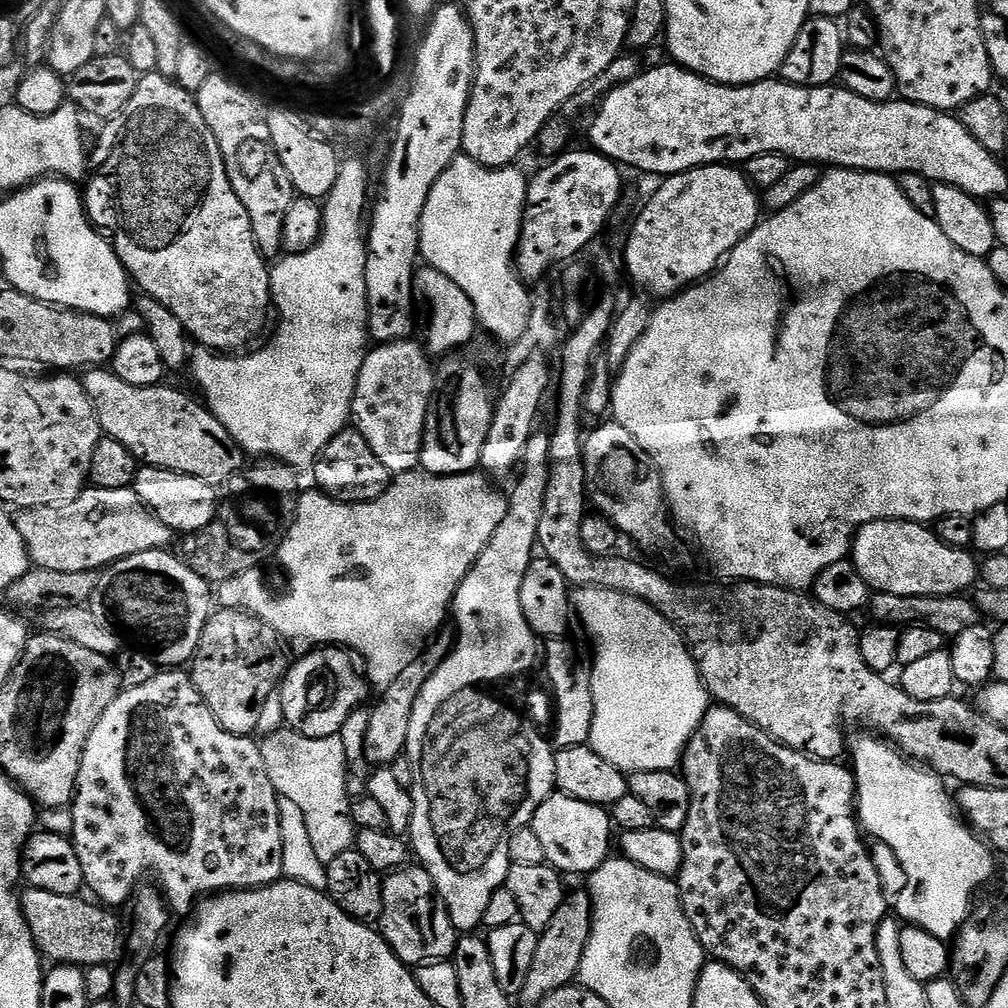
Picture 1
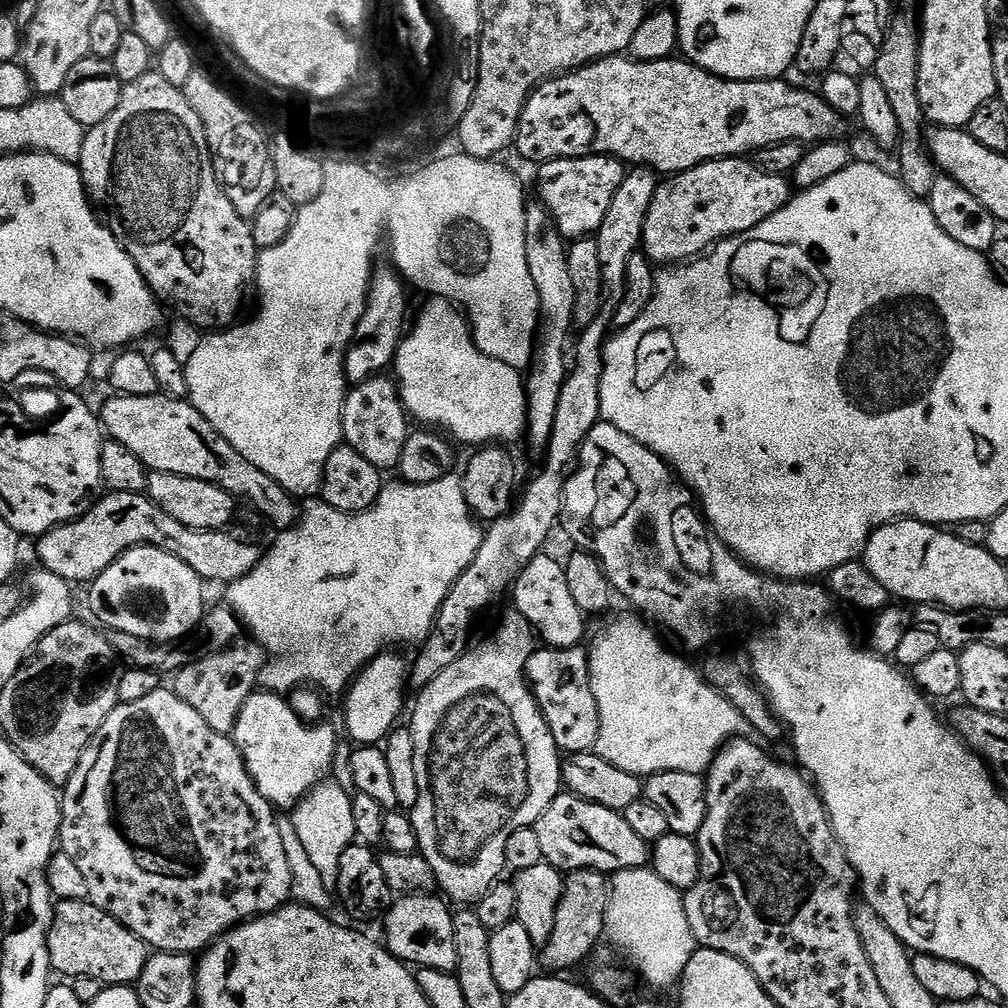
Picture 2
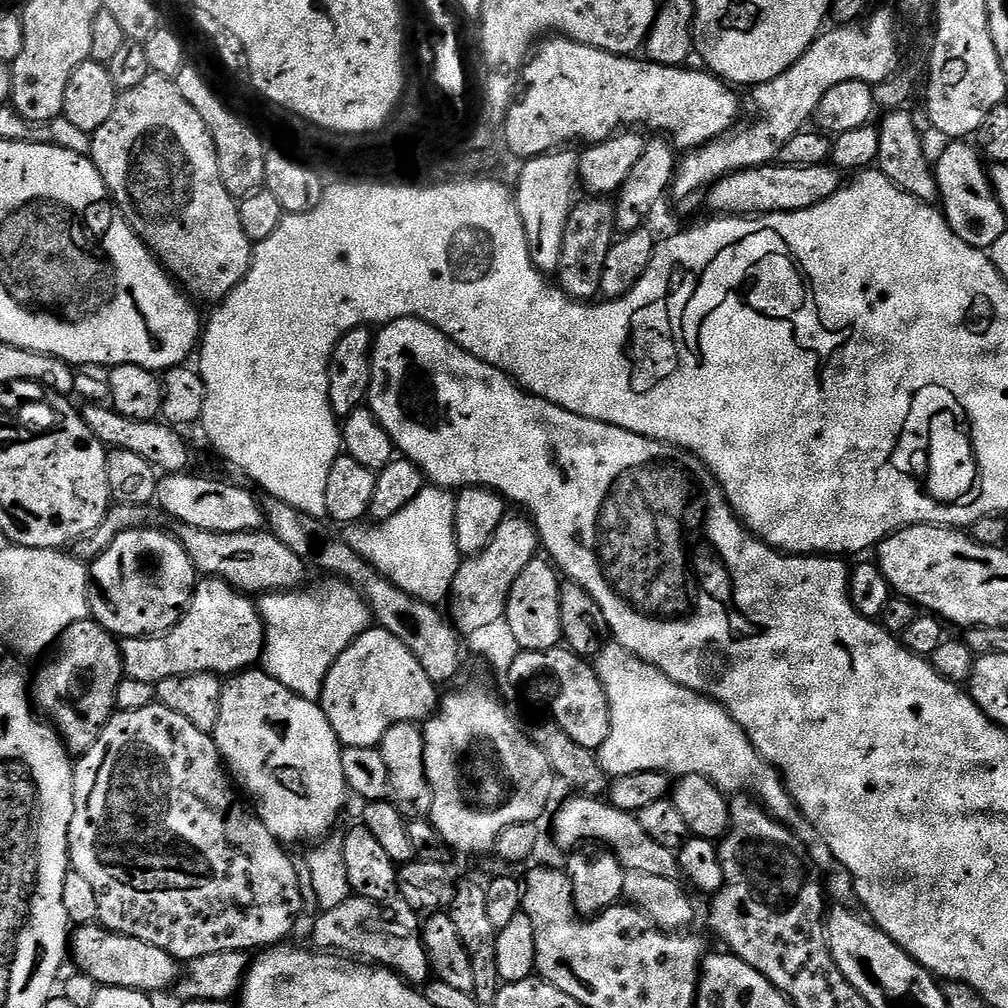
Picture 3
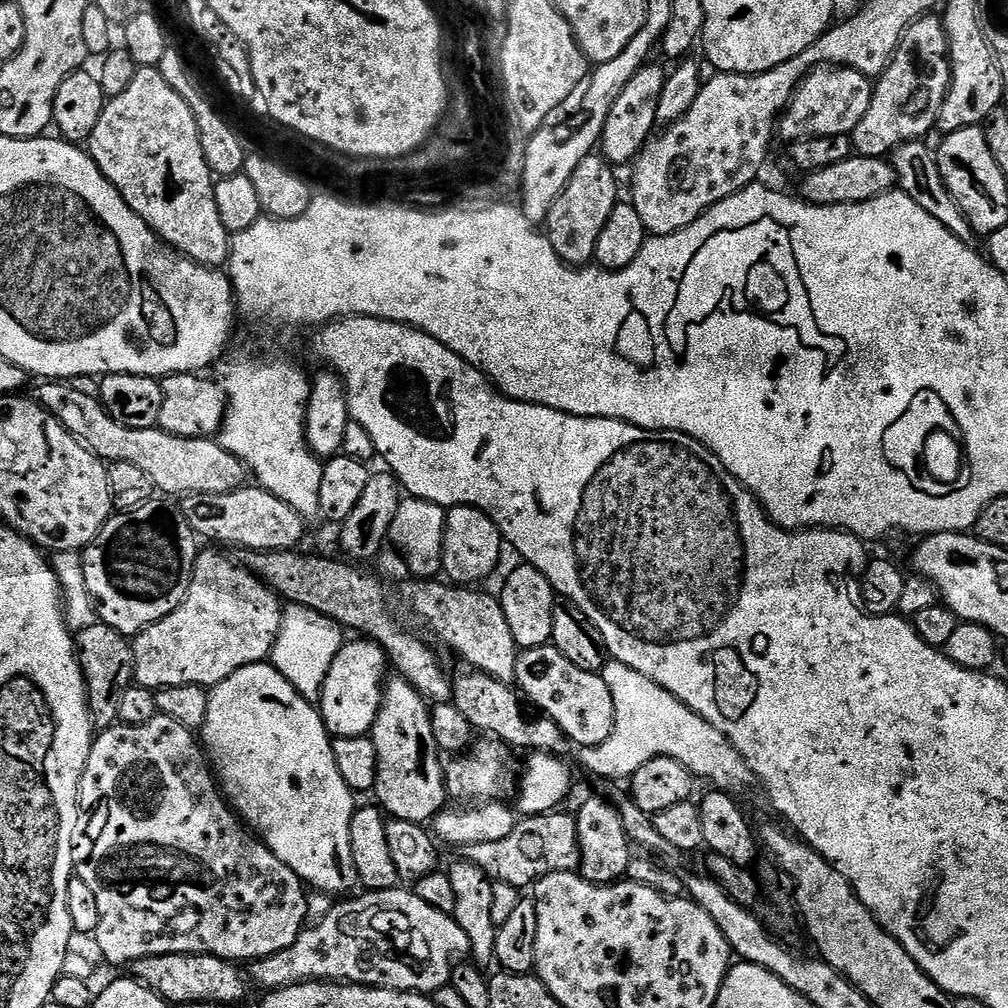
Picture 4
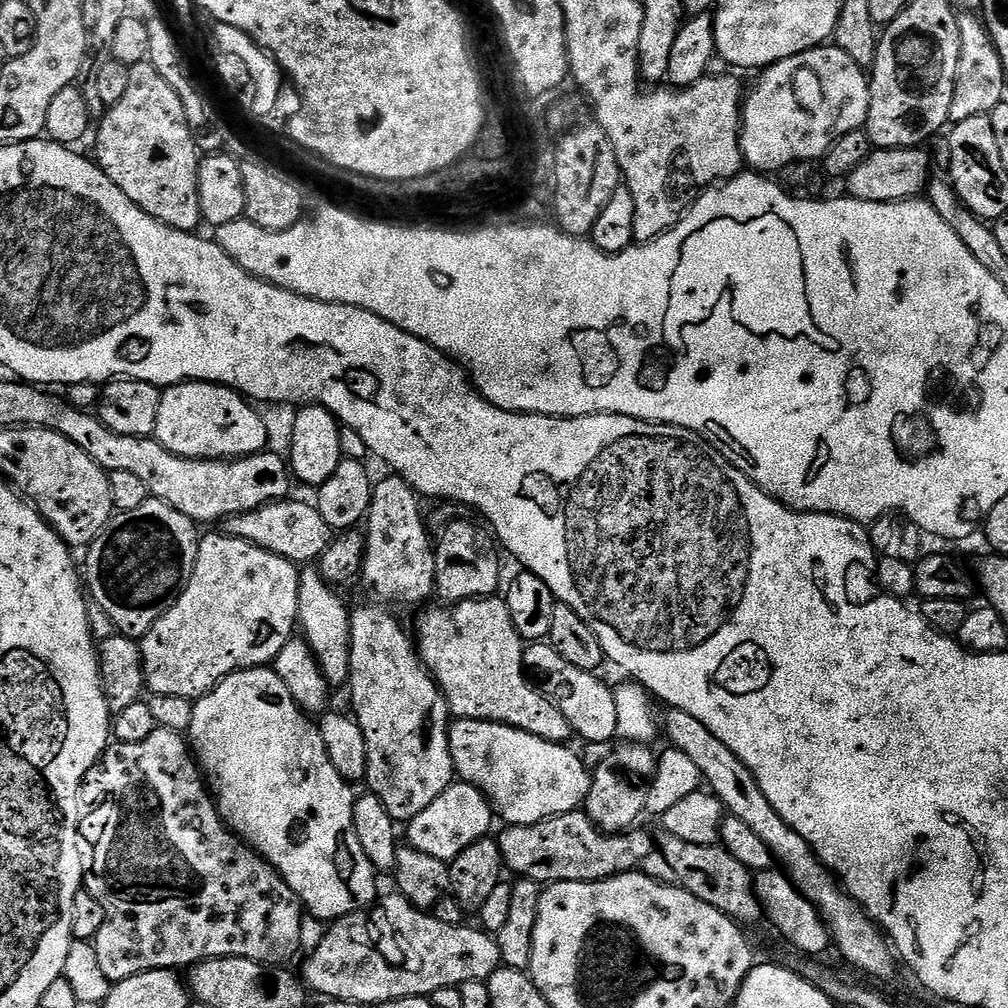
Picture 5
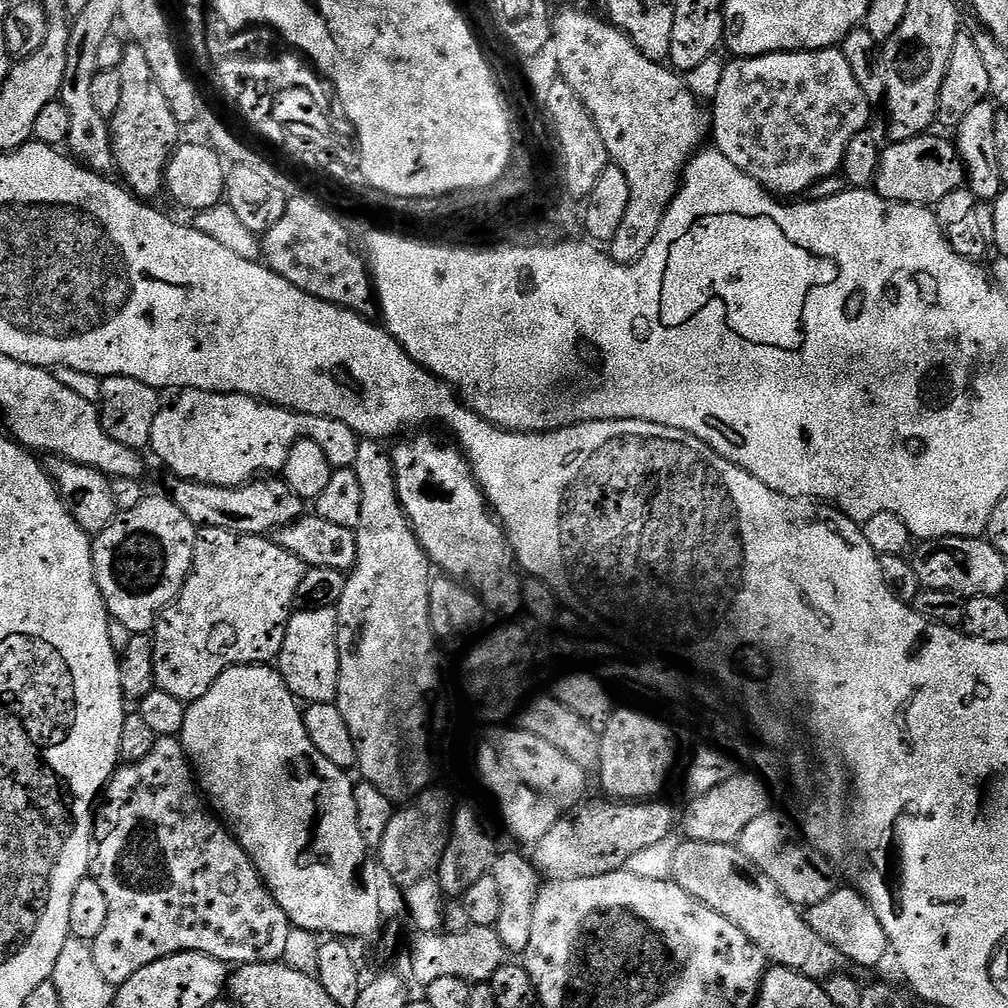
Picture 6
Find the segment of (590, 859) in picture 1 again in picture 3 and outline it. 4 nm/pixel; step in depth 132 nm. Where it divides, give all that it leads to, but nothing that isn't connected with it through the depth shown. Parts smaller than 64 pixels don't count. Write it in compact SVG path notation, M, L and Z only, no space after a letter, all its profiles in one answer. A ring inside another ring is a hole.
M579 794L571 798L573 800L566 801L552 820L552 836L558 847L575 850L591 842L609 848L618 862L622 862L627 873L655 874L657 878L670 878L674 881L681 879L679 855L654 842L654 838L650 838L646 830L642 830L633 813L618 810L612 803L600 798Z

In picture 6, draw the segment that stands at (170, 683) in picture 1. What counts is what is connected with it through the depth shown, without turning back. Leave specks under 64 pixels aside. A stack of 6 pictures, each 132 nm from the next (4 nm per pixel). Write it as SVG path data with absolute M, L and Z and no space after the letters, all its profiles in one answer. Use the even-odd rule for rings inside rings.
M177 737L156 738L153 742L153 749L144 758L121 763L113 772L112 779L108 781L106 796L112 799L112 825L109 826L108 833L101 840L99 837L98 847L94 852L94 879L98 882L102 894L106 894L108 913L106 914L106 926L102 926L102 934L98 934L98 938L91 941L94 963L98 965L98 971L101 972L102 978L106 978L106 982L110 982L114 986L122 985L130 978L134 978L134 974L138 974L138 970L179 952L201 952L210 958L218 958L223 964L229 966L274 964L282 961L286 942L294 925L288 920L282 906L278 906L278 902L261 880L260 873L252 864L252 859L244 853L244 847L210 811L205 797L198 791L198 781L194 775L194 769Z

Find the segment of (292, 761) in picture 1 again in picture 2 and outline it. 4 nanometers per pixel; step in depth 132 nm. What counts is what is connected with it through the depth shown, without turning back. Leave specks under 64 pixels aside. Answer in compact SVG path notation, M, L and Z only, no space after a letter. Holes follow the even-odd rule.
M330 781L316 785L293 809L292 819L310 862L317 867L326 886L333 889L337 882L338 865L349 846L355 843L357 835L351 793Z

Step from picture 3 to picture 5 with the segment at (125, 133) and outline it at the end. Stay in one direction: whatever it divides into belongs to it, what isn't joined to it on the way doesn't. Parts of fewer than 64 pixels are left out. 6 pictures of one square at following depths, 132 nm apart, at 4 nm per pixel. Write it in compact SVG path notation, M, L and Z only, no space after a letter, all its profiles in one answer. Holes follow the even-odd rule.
M150 62L133 64L130 67L130 87L122 93L122 99L114 102L114 106L105 111L99 121L96 132L95 163L108 175L110 182L130 198L146 214L158 218L166 226L179 232L197 231L201 227L200 203L198 202L198 170L200 169L201 153L196 146L196 138L192 128L186 122L186 110L182 106L182 98L158 74L158 70Z

